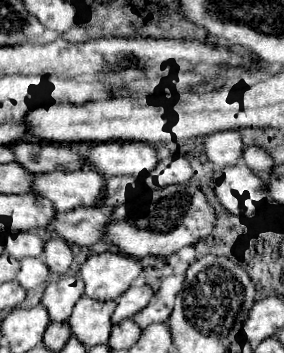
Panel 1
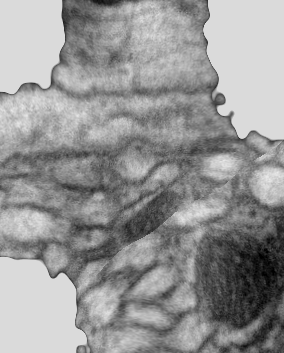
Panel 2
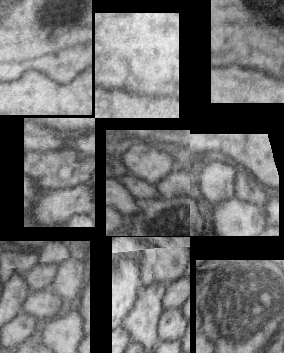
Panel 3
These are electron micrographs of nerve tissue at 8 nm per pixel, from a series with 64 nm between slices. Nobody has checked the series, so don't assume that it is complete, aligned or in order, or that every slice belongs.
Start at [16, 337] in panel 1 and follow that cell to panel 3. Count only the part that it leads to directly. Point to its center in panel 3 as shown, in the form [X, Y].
[62, 337]

